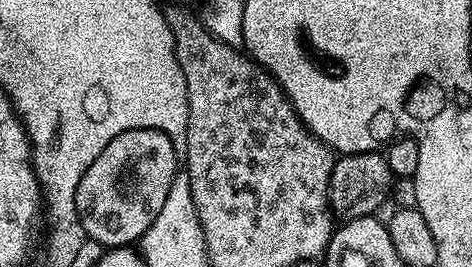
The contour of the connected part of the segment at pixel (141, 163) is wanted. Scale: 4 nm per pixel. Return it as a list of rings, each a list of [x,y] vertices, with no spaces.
[[[151,128],[128,130],[112,138],[112,142],[104,146],[100,158],[96,158],[92,166],[88,166],[84,178],[80,178],[80,186],[76,186],[76,210],[91,241],[106,244],[104,246],[107,249],[130,246],[141,241],[148,226],[156,222],[156,214],[160,214],[160,206],[164,206],[164,202],[172,195],[170,187],[174,177],[180,172],[180,156],[179,153],[177,156],[174,151],[176,151],[174,141],[169,140],[160,130]]]

